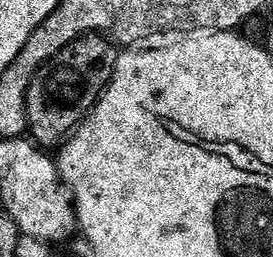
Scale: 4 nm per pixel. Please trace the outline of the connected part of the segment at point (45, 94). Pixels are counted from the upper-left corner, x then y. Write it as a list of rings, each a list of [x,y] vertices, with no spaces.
[[[83,35],[80,39],[71,41],[66,45],[57,54],[55,60],[55,67],[58,67],[61,71],[53,71],[50,75],[39,73],[31,81],[27,93],[28,134],[41,145],[46,145],[45,143],[57,145],[66,137],[72,135],[92,111],[93,106],[97,104],[97,100],[101,98],[101,94],[109,86],[109,82],[113,80],[113,72],[117,69],[118,54],[118,48],[104,35]]]

